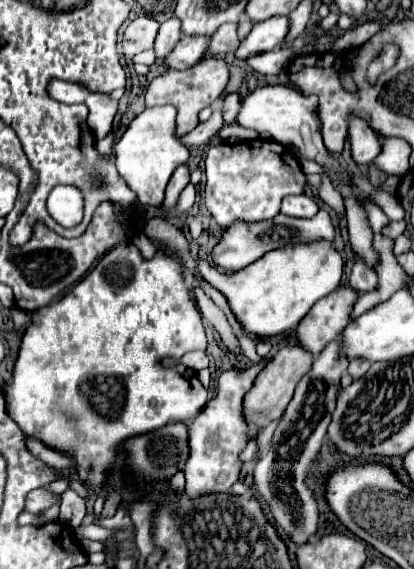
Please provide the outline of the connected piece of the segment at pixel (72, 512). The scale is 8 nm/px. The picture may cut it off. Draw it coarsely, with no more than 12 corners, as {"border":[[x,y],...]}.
{"border":[[71,488],[61,494],[59,520],[79,528],[85,500]]}

